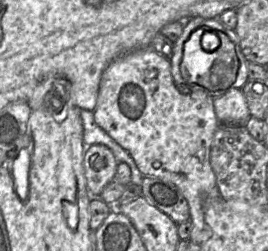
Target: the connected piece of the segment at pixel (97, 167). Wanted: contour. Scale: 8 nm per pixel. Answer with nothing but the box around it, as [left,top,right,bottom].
[84,144,118,197]

